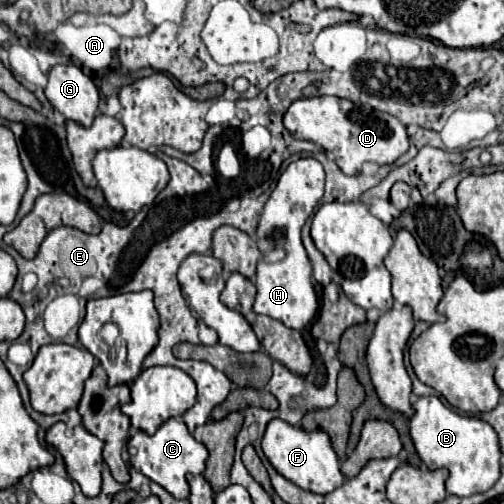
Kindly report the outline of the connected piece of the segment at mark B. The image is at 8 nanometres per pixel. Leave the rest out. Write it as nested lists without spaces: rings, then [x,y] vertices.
[[[419,397],[413,403],[415,415],[409,421],[409,435],[421,461],[433,471],[445,467],[449,471],[447,493],[467,497],[473,493],[489,491],[499,479],[499,439],[493,427],[477,417],[459,415],[445,407],[439,397]]]

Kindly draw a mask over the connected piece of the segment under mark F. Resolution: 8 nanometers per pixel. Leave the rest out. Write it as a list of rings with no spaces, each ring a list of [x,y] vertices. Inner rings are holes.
[[[273,419],[267,425],[261,447],[263,447],[263,453],[269,459],[269,463],[277,469],[277,473],[281,473],[285,479],[295,483],[303,491],[327,495],[327,493],[335,491],[345,481],[345,477],[339,471],[339,459],[337,459],[325,431],[307,433],[307,431],[293,427],[281,419]]]

